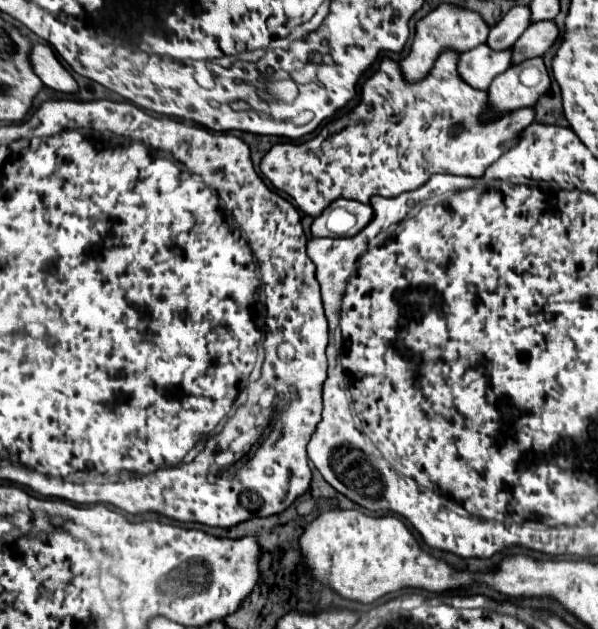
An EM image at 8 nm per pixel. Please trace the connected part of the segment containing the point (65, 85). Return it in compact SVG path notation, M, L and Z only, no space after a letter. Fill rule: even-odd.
M34 45L32 49L32 65L42 83L54 91L62 93L78 93L78 83L72 73L58 61L56 53L48 45Z

